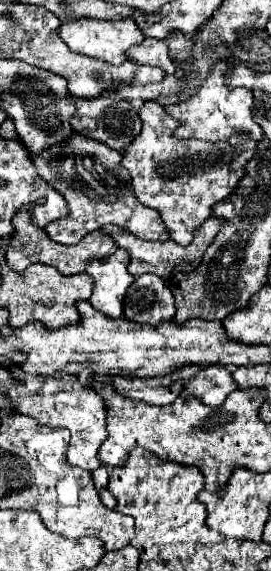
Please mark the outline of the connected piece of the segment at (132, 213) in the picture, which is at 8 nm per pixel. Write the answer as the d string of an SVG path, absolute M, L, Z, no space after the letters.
M73 133L67 141L47 147L41 153L29 153L29 157L39 177L43 177L67 201L69 213L55 221L55 225L46 226L45 232L53 241L63 245L77 245L87 233L107 223L119 225L139 237L167 241L167 233L163 233L163 225L159 225L159 213L143 207L137 201L131 187L131 175L125 167L121 167L119 151L103 145L101 141Z

